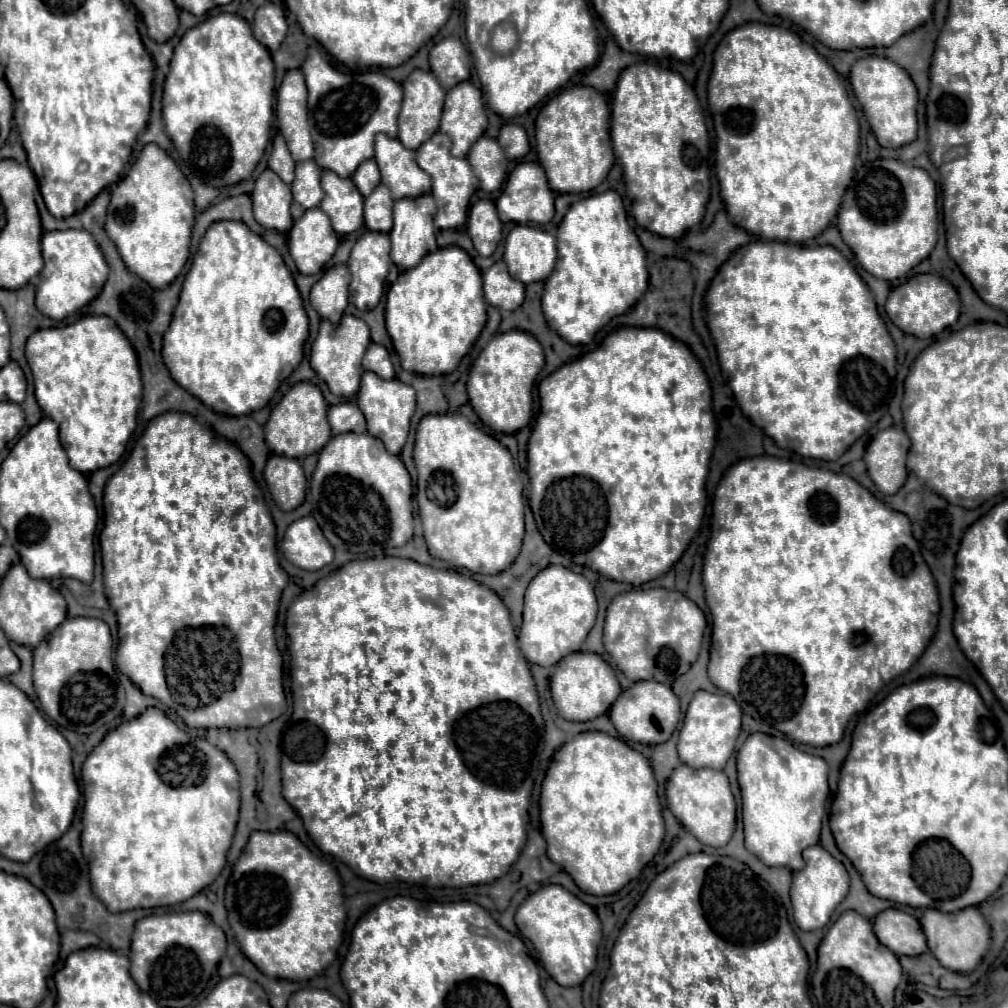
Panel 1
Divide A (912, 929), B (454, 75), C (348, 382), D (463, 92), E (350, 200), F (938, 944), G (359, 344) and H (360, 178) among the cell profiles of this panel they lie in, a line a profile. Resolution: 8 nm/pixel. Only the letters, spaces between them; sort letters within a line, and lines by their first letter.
A
B
C G
D
E
F
H

